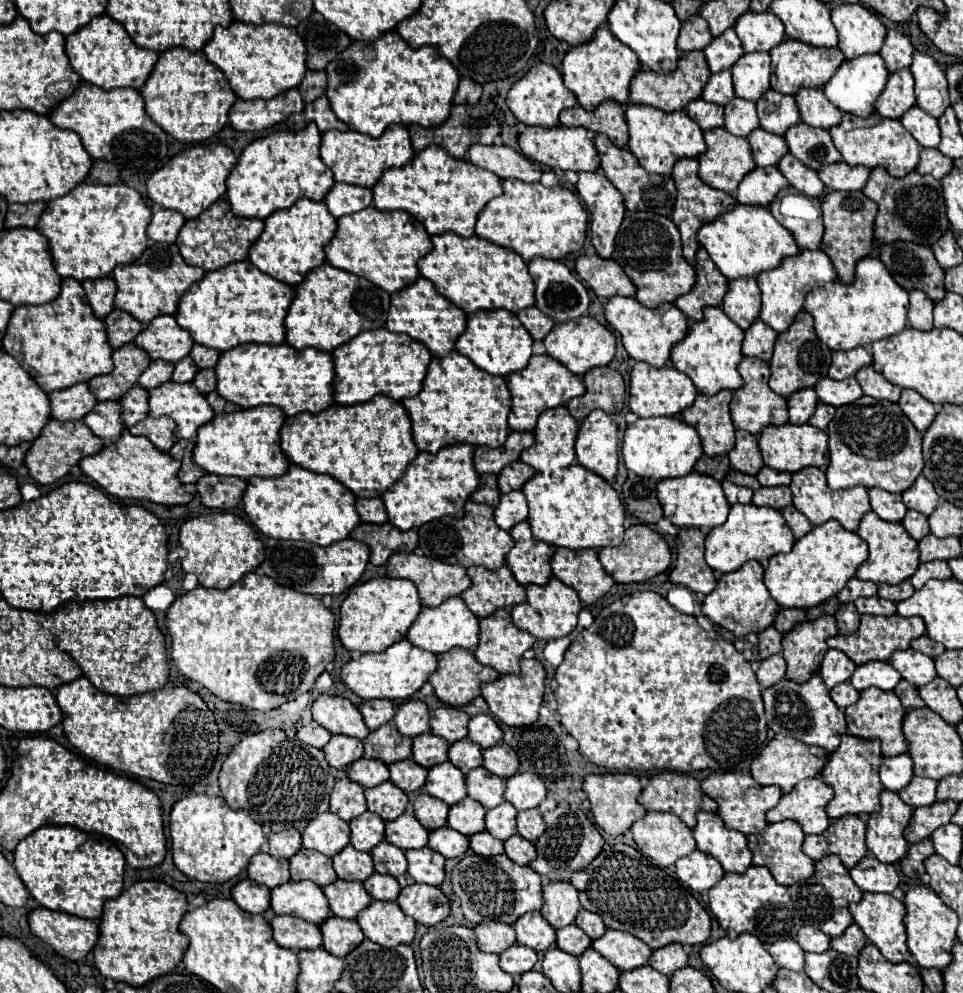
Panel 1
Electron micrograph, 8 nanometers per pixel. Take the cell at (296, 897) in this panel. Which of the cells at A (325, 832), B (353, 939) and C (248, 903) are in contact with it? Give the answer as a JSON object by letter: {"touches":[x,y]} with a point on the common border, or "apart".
{"A":"apart","B":{"touches":[325,920]},"C":{"touches":[270,898]}}

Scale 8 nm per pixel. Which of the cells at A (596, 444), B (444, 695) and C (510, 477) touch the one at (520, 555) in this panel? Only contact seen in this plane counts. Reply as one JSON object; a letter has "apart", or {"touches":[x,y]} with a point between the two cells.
{"A":"apart","B":"apart","C":"apart"}

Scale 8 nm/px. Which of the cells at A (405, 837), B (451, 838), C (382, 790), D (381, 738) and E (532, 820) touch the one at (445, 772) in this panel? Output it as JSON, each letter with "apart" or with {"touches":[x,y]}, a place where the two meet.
{"A":"apart","B":"apart","C":"apart","D":"apart","E":"apart"}

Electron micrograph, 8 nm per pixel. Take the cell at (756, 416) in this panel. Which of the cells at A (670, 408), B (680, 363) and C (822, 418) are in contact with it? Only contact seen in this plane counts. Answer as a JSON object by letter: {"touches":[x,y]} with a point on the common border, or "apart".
{"A":"apart","B":{"touches":[740,375]},"C":"apart"}

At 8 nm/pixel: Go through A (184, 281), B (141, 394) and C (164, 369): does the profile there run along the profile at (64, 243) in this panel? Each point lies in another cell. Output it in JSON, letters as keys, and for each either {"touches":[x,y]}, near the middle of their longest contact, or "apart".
{"A":{"touches":[130,262]},"B":"apart","C":"apart"}

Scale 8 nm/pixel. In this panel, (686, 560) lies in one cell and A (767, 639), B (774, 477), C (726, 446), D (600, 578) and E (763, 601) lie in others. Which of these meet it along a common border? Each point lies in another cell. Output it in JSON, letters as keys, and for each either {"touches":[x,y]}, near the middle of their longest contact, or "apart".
{"A":"apart","B":"apart","C":"apart","D":"apart","E":{"touches":[713,589]}}

